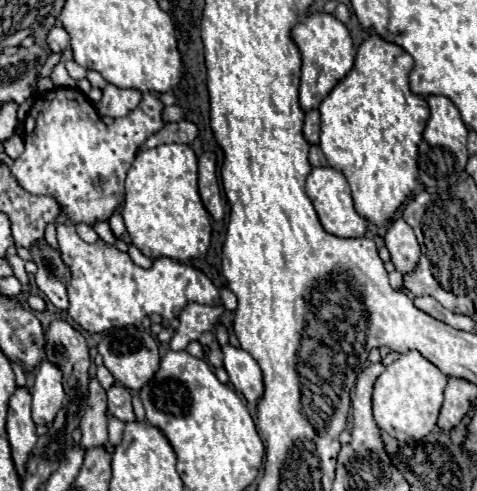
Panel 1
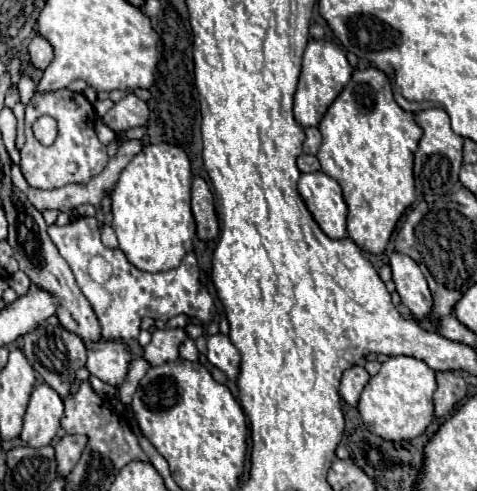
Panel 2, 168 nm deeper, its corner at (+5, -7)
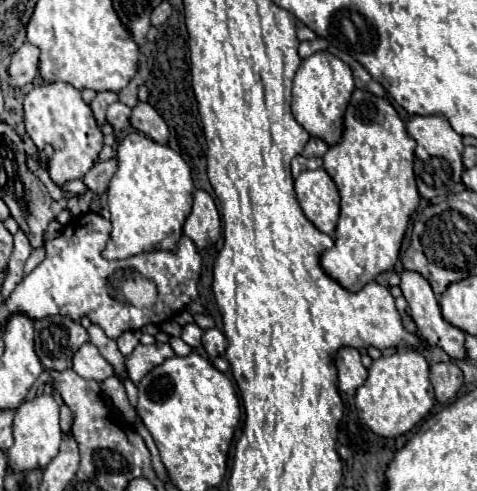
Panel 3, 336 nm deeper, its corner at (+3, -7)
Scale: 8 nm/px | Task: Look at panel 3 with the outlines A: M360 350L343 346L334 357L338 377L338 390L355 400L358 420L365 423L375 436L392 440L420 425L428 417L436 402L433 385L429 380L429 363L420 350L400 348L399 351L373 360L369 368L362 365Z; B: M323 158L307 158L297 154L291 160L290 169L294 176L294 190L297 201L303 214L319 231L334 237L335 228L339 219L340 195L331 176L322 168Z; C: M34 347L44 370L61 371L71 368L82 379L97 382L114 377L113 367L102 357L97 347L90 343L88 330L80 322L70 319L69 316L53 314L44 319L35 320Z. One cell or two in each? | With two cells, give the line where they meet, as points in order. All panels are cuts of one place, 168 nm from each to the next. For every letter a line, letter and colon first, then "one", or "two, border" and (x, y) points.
A: two, border (367, 368), (365, 380), (353, 393), (352, 398)
B: two, border (321, 168), (306, 168), (294, 178)
C: two, border (89, 342), (87, 341), (82, 344), (72, 354), (70, 367)

